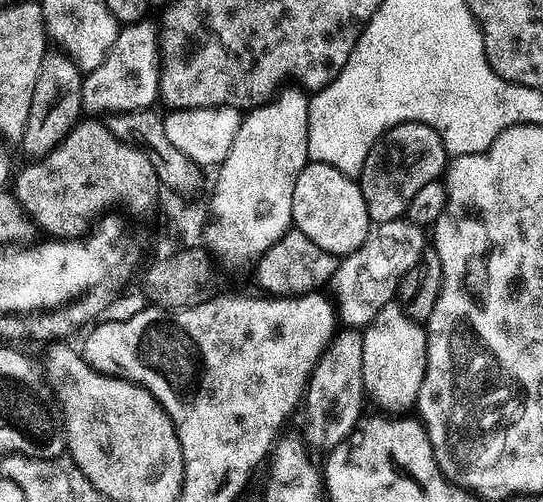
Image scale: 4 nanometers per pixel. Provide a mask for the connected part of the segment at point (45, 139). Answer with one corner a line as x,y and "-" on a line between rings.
57,48
46,49
39,76
35,79
35,93
31,96
31,113
27,115
27,128
19,143
29,156
49,154
67,136
67,132
83,114
83,72

